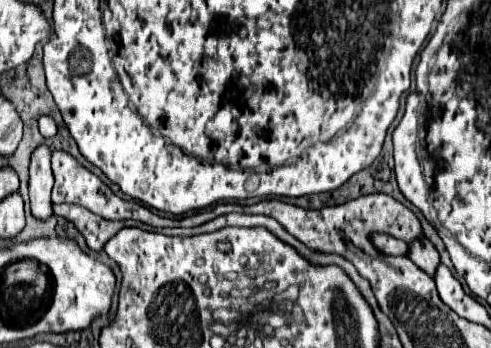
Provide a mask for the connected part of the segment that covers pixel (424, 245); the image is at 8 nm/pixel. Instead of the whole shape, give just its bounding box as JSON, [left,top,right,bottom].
[408,237,440,277]

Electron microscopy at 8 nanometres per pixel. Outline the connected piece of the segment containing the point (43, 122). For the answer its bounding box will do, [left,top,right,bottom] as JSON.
[38,117,58,137]

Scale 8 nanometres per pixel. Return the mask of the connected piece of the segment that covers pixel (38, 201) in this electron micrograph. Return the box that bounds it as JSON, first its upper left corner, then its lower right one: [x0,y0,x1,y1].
[30,145,52,219]

